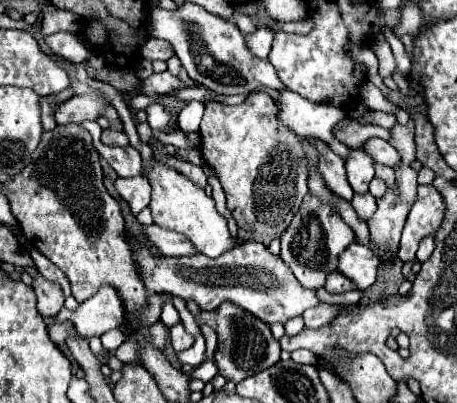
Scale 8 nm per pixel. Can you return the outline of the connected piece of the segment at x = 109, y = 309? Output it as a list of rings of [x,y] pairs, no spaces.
[[[103,288],[93,298],[79,304],[75,312],[63,308],[57,318],[69,318],[83,338],[103,336],[123,324],[123,304],[119,302],[119,294],[115,294],[115,290]]]

